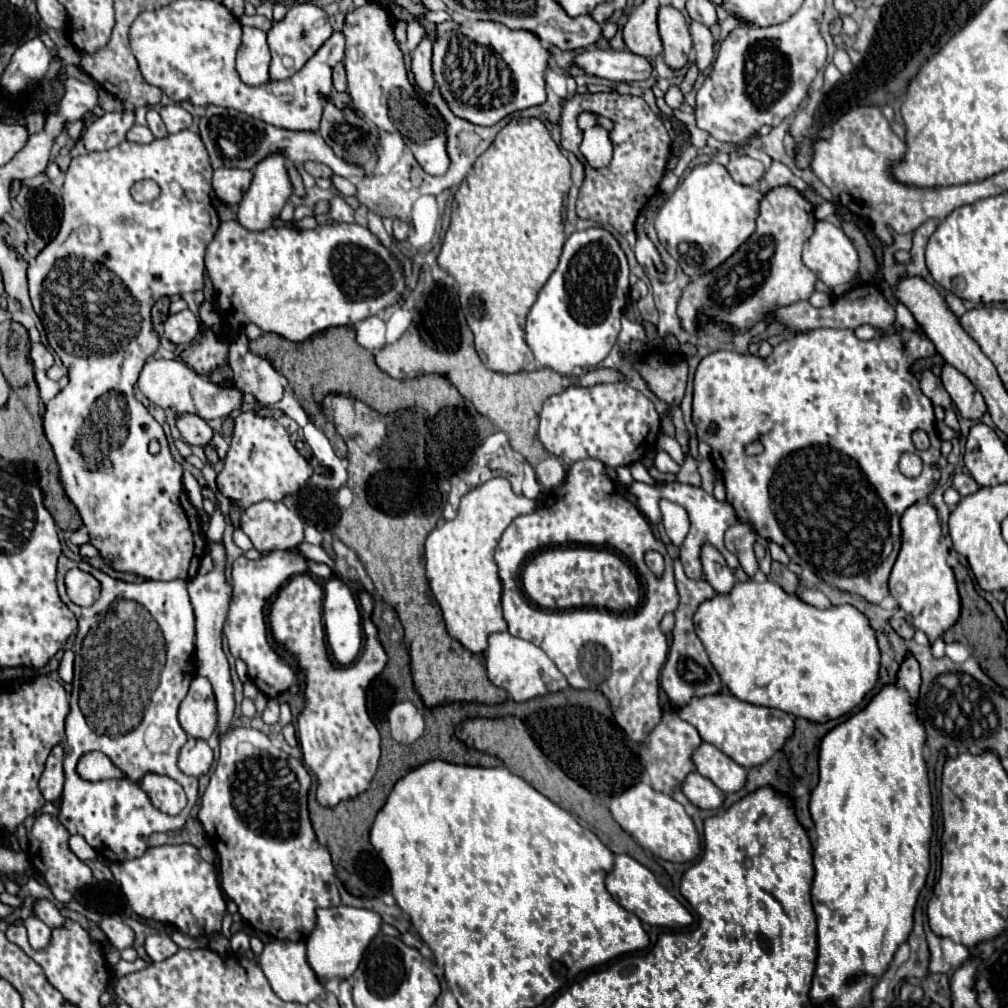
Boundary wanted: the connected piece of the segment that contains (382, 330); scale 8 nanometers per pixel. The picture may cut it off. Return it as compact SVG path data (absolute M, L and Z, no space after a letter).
M384 309L375 315L371 315L371 317L367 317L367 319L363 319L355 327L355 331L357 331L357 343L361 347L365 347L365 349L371 351L374 357L379 352L379 349L387 344L386 322L391 315Z

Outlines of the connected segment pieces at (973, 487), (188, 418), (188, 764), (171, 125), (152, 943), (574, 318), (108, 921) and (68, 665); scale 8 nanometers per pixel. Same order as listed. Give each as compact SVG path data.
M955 475L953 477L953 489L961 495L961 497L967 497L971 493L975 493L979 489L979 485L975 483L975 479L971 475Z
M175 413L175 417L177 417L175 425L187 443L203 447L211 441L213 429L203 419L199 419L197 415L189 415L189 413Z
M189 739L179 753L179 769L187 775L203 775L213 765L213 751L203 739Z
M171 103L171 105L163 107L161 117L163 117L163 123L165 123L169 133L179 133L183 129L189 129L191 123L193 123L191 113L185 111L179 103Z
M151 933L147 935L147 941L145 941L145 951L147 955L153 959L153 961L165 961L167 957L175 955L177 953L177 945L171 941L169 935L165 933Z
M591 227L585 231L575 231L563 247L563 255L559 259L559 265L555 273L549 277L545 287L541 289L537 301L533 303L527 325L525 325L525 339L531 347L535 359L539 365L549 367L561 375L571 375L577 367L583 371L595 369L613 349L617 335L621 331L621 313L629 297L629 265L627 257L621 251L615 237L601 229Z
M105 917L105 919L99 923L99 927L105 931L105 935L109 937L109 941L111 941L119 951L125 949L125 947L131 947L133 941L135 941L133 929L131 929L127 923L123 923L121 919Z
M65 649L65 655L63 655L61 665L59 665L59 677L65 683L73 681L73 651L71 649Z

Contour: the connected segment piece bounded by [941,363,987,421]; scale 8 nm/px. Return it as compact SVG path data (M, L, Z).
M947 363L943 365L943 369L941 369L941 383L943 383L945 391L949 393L951 401L955 403L957 411L961 413L961 417L977 421L987 411L987 405L985 405L981 393L953 365L947 365Z

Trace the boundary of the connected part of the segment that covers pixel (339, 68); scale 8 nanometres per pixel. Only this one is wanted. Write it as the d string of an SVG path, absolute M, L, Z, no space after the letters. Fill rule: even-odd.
M337 63L333 67L333 87L337 91L347 91L347 79L345 79L345 67L343 67L343 63Z

